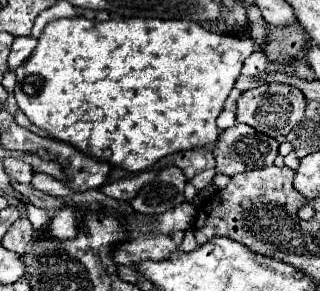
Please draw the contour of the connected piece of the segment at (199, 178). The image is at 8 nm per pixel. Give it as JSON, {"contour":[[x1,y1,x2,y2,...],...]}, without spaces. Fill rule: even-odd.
{"contour":[[208,169,208,171,202,171,200,175,194,175,188,183,200,191,200,189,204,189,212,181,212,177,214,177,214,169]]}

